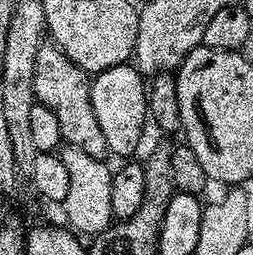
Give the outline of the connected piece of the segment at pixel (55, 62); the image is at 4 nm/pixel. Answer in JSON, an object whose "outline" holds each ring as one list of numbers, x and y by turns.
{"outline":[[44,42,37,50,36,69,33,73,33,90,35,99,40,104,49,106,53,114,57,114,57,122,61,125,61,134,70,147,85,150,89,158,107,160,109,153,105,142,105,133,97,123,97,114,93,114,91,101,92,77,81,66,77,66,59,48,50,42]]}

